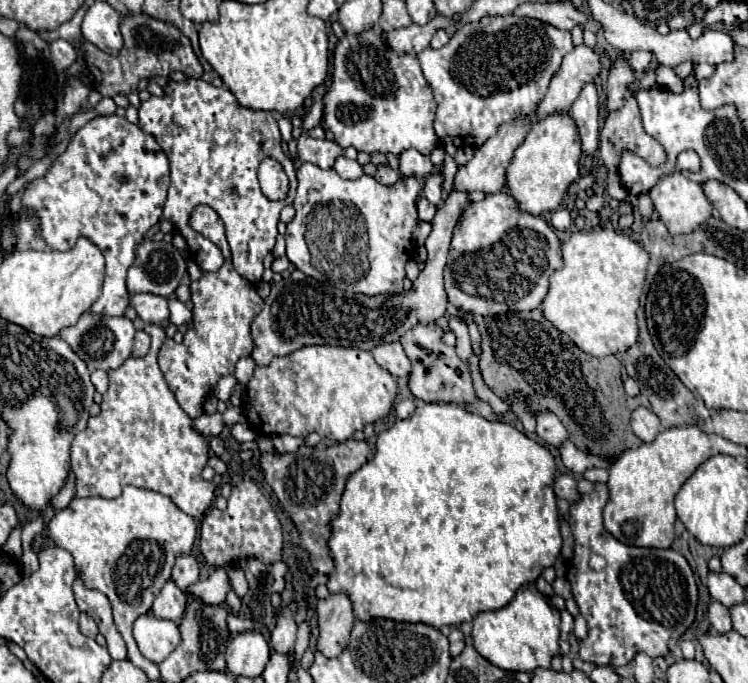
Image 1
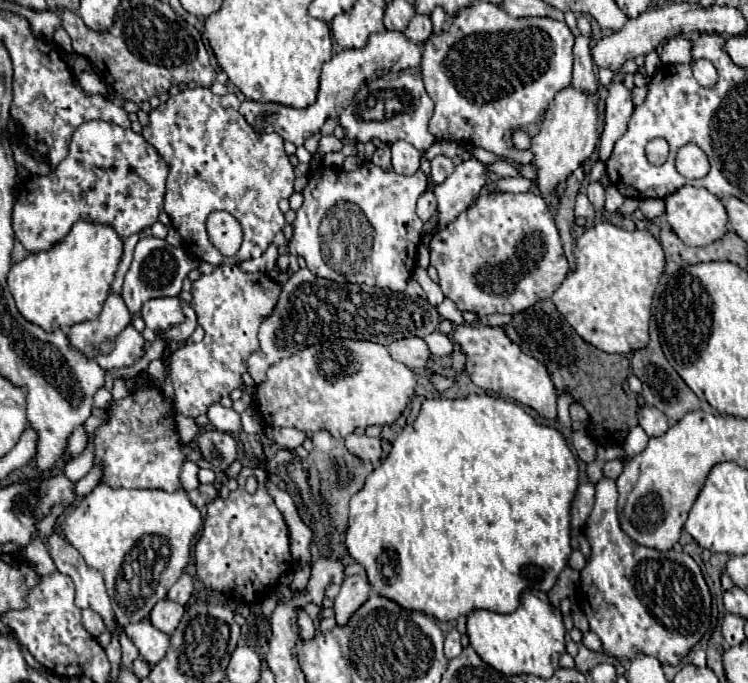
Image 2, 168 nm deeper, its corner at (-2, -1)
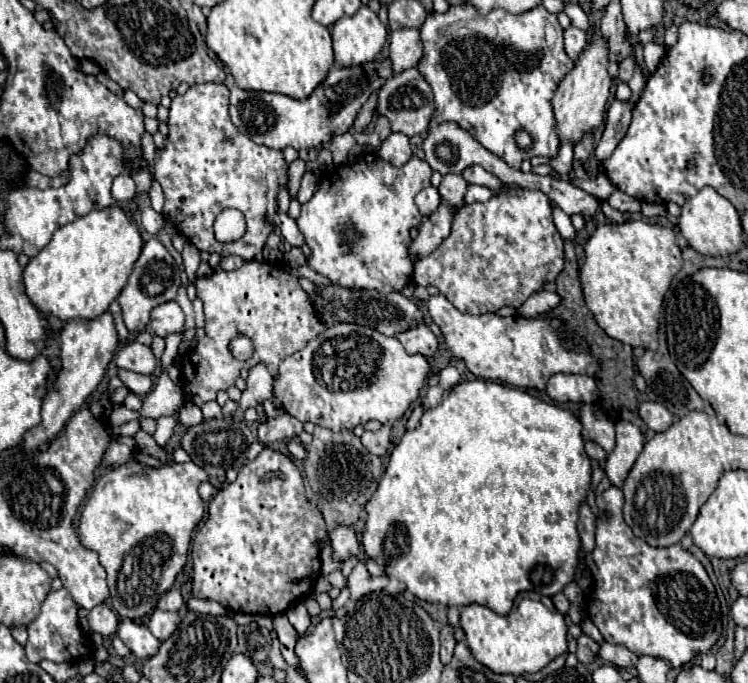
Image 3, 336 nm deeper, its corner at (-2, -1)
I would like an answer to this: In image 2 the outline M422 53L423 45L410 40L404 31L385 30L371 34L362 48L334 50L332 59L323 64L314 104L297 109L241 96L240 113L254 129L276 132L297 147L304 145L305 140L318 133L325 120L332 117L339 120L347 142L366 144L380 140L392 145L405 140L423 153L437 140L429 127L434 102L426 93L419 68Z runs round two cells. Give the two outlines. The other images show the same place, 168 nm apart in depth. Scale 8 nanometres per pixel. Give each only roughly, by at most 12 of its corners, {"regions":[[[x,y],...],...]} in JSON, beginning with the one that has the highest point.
{"regions":[[[405,32],[371,34],[323,64],[314,104],[297,109],[241,96],[254,129],[294,146],[337,118],[361,85],[419,68]],[[421,69],[361,85],[337,120],[347,142],[437,141]]]}

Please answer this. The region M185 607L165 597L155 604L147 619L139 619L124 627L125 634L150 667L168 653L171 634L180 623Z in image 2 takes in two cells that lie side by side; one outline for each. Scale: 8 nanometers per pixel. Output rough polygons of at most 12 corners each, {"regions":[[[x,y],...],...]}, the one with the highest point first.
{"regions":[[[165,597],[148,618],[155,628],[171,635],[185,605]],[[149,618],[124,632],[150,667],[163,660],[171,635]]]}

